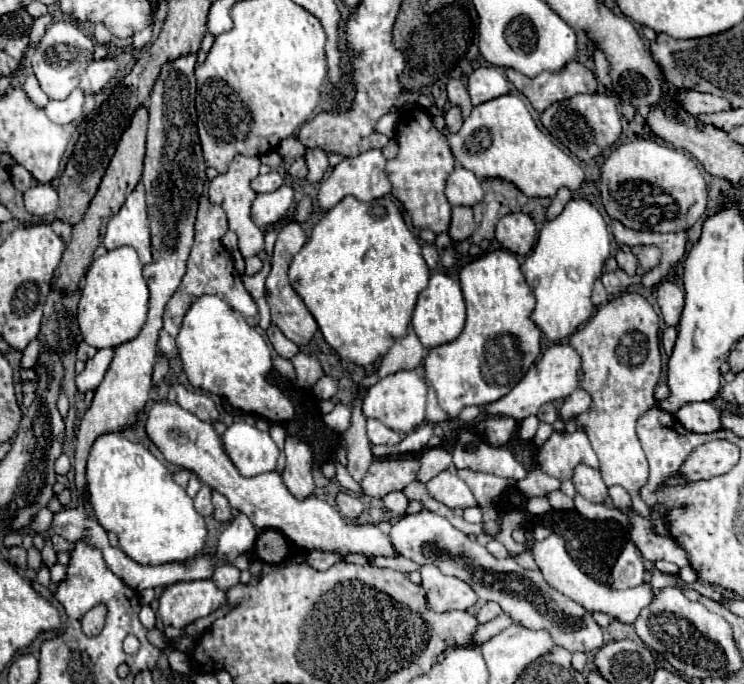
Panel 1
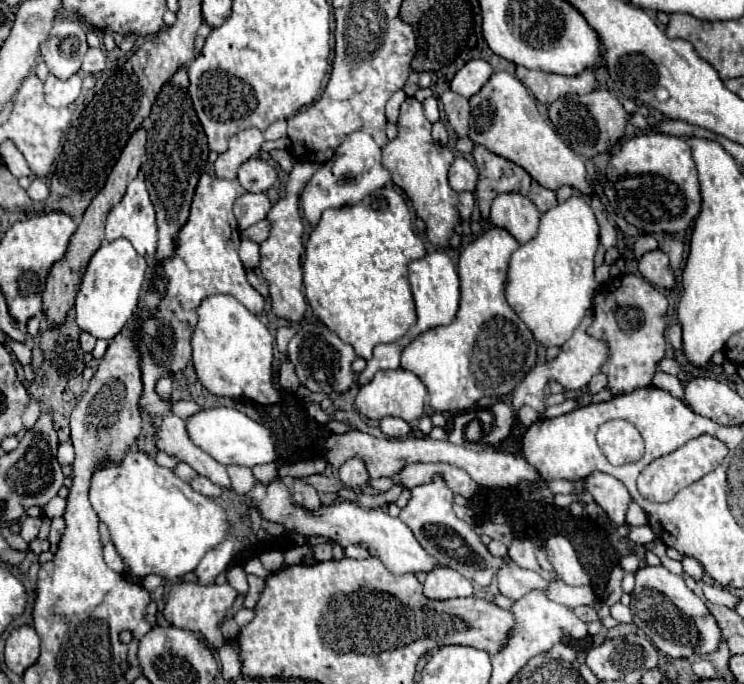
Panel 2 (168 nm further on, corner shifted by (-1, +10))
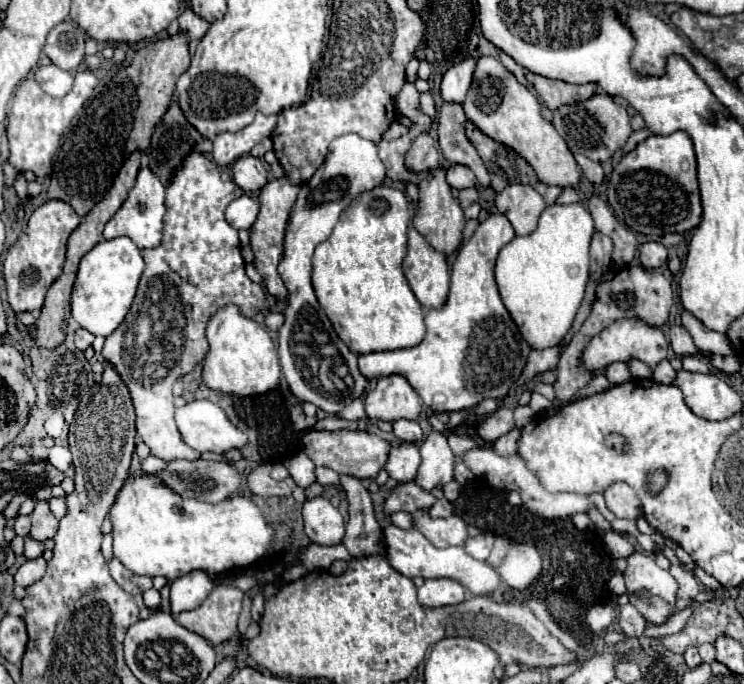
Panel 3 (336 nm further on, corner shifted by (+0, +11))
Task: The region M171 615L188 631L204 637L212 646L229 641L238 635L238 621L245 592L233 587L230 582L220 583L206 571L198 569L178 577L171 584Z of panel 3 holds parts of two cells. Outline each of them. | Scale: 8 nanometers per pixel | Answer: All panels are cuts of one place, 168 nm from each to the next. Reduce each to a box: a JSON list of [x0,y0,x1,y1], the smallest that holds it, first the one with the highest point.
[[170,569,215,618],[175,580,245,646]]

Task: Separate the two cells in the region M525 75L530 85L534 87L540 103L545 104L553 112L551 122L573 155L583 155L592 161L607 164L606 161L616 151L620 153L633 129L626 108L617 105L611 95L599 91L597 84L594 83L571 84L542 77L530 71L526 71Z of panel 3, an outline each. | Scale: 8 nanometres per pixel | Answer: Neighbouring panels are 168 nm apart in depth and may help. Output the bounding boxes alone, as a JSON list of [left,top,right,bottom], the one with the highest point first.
[[525,71,599,112],[552,91,633,164]]

